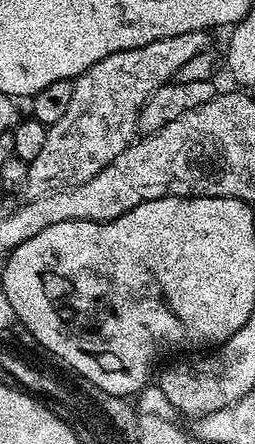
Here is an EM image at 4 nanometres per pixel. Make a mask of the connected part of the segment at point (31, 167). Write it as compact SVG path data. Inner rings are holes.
M206 30L182 32L180 36L154 40L154 44L142 44L142 48L114 52L82 72L72 82L74 96L62 120L48 127L42 153L28 163L23 197L41 198L98 176L98 172L102 172L102 168L106 168L106 164L110 164L110 160L120 155L137 137L140 110L146 100L160 86L173 81L182 64L209 49L208 37L210 34Z

